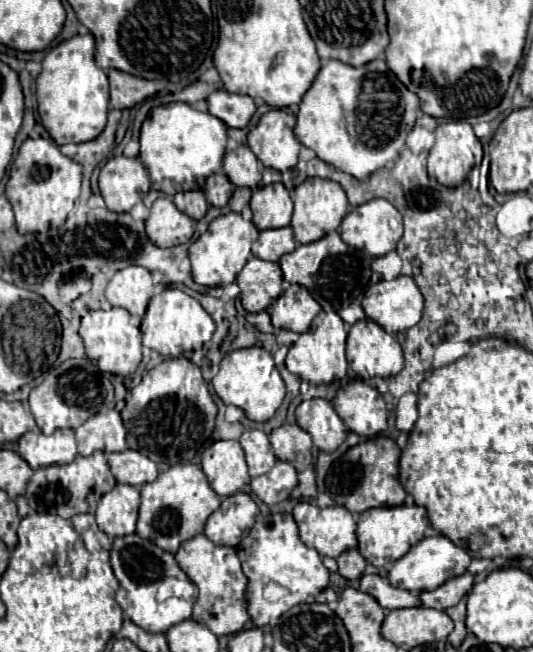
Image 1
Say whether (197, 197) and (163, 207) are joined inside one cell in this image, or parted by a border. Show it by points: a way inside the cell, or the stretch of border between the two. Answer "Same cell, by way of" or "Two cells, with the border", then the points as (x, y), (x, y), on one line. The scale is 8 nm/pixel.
Two cells, with the border (172, 198), (175, 206), (181, 212), (184, 212), (189, 218), (196, 221)

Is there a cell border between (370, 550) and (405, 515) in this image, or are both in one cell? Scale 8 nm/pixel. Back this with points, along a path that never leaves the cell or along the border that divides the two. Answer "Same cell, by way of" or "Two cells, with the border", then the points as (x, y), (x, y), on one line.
Same cell, by way of (374, 550), (382, 532)

